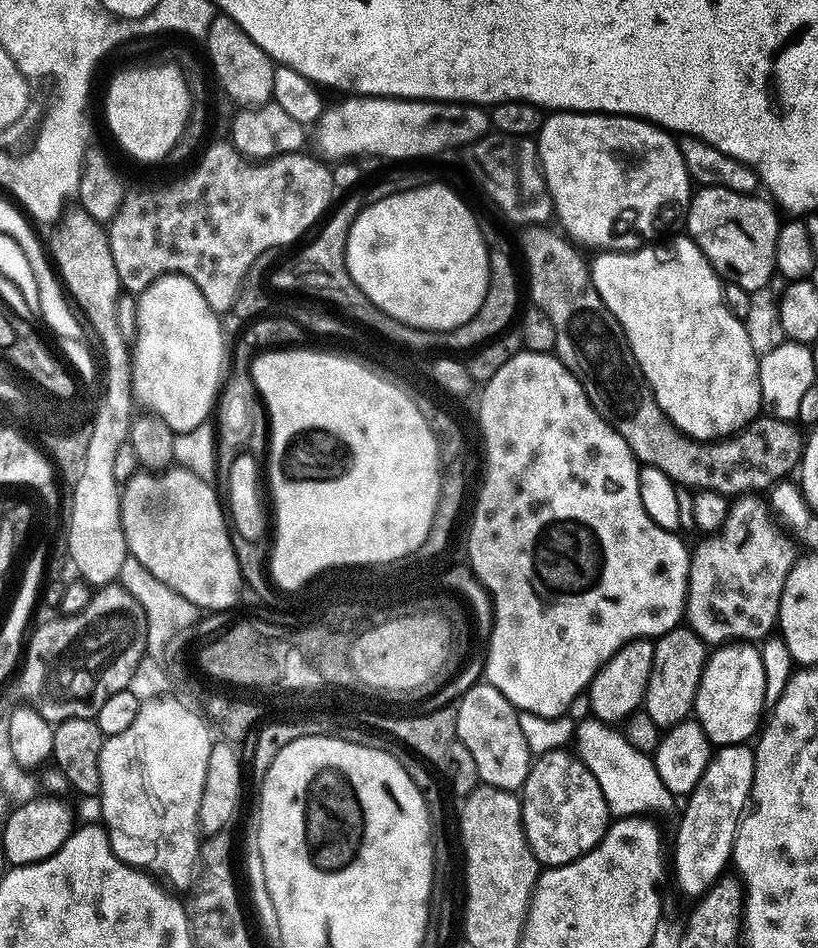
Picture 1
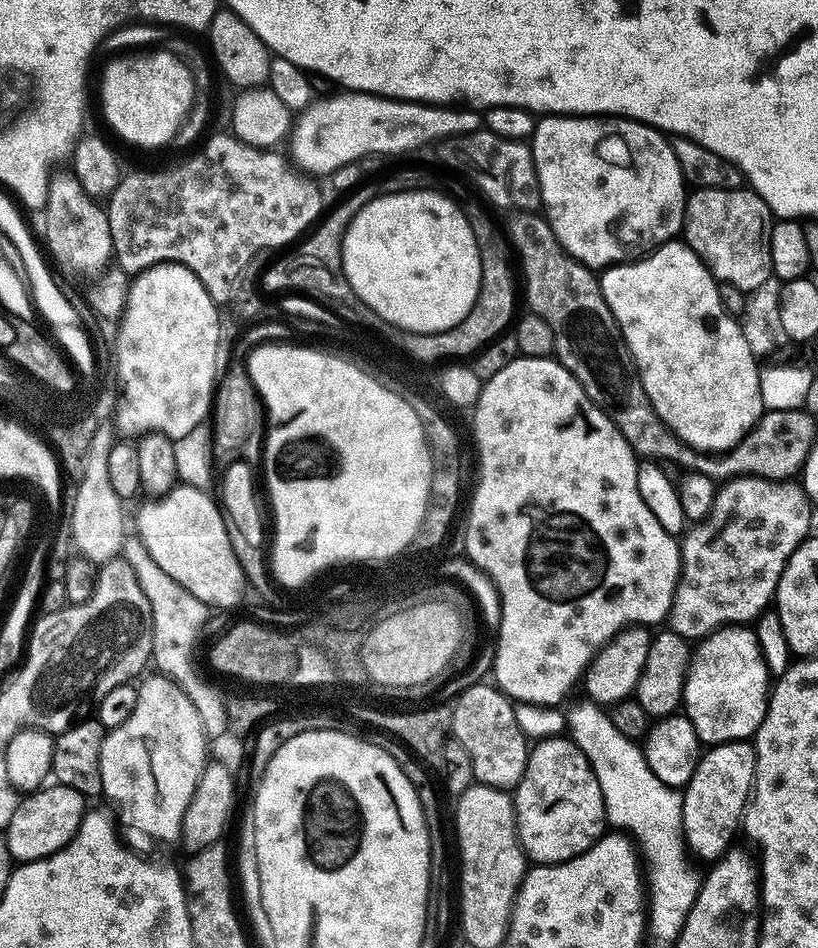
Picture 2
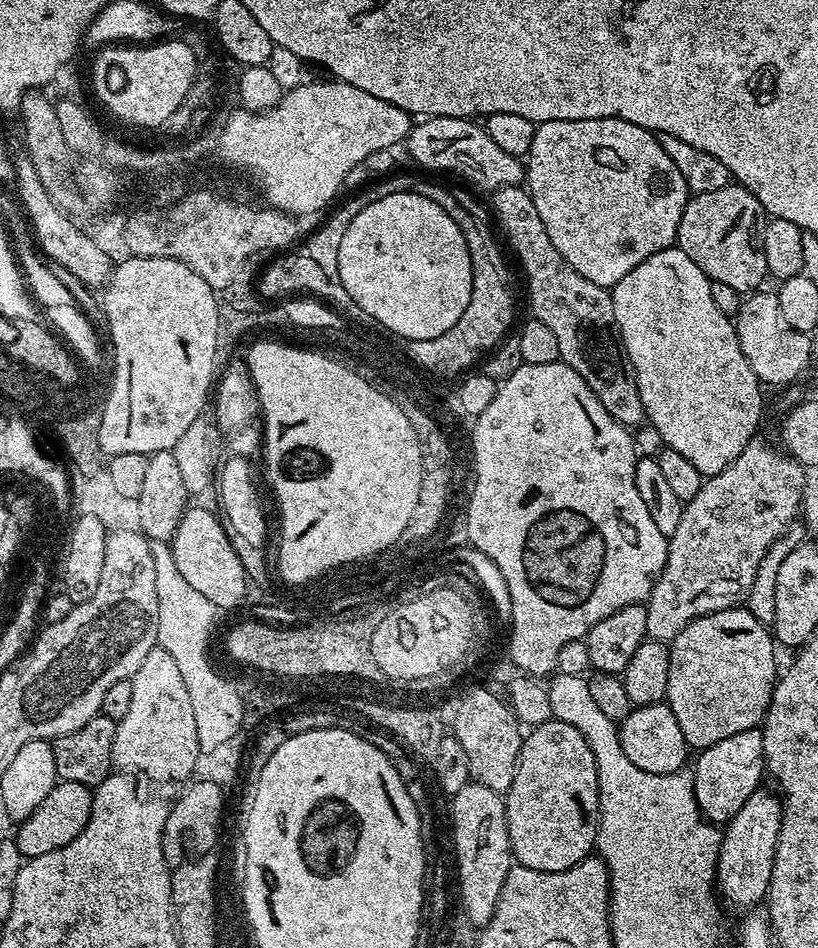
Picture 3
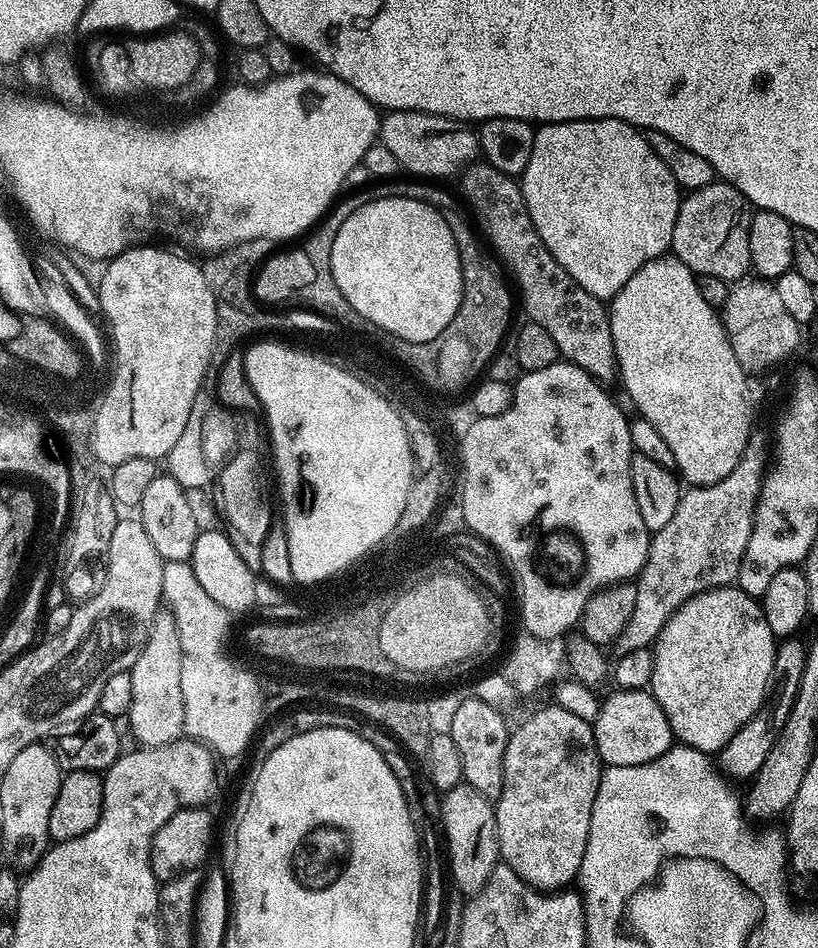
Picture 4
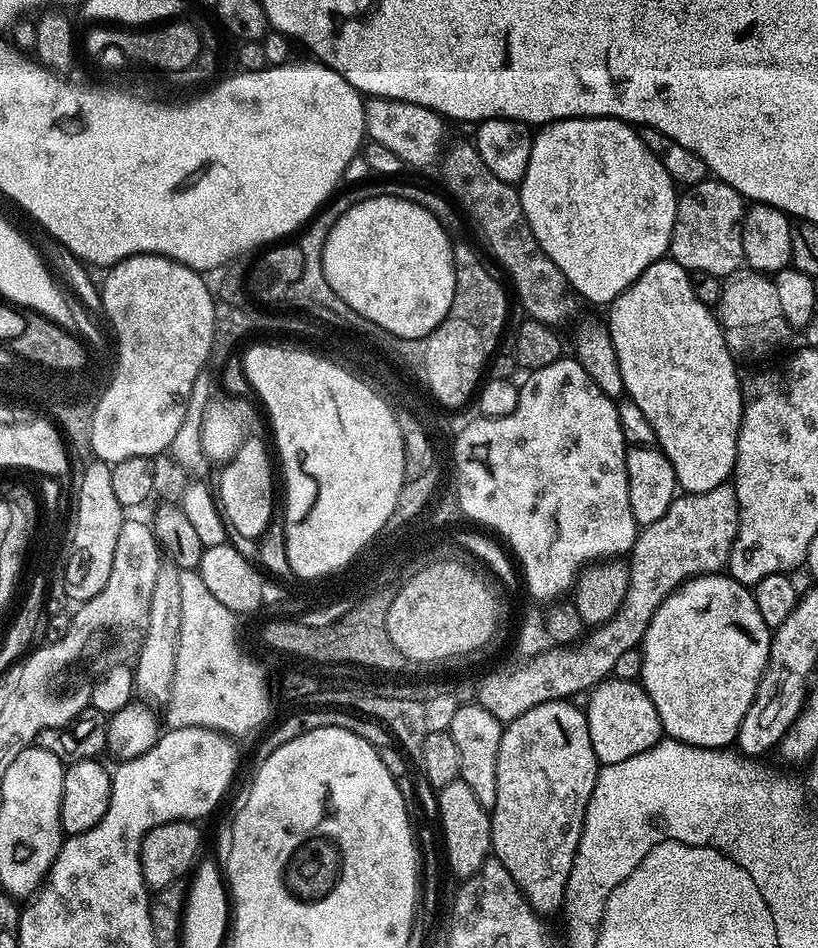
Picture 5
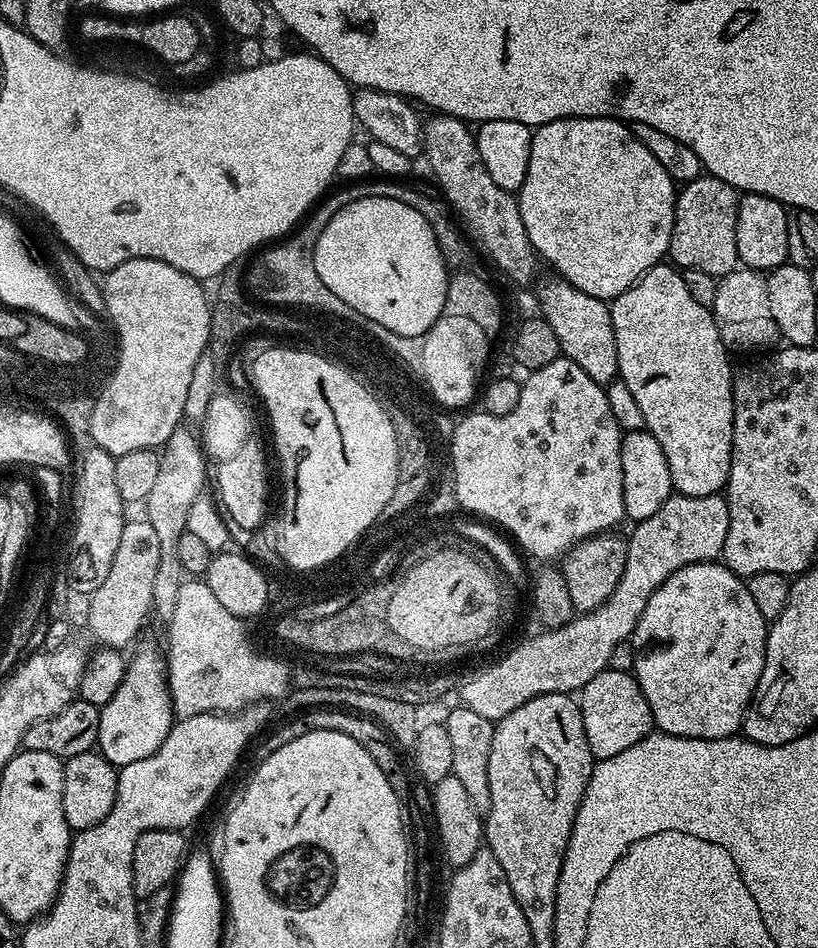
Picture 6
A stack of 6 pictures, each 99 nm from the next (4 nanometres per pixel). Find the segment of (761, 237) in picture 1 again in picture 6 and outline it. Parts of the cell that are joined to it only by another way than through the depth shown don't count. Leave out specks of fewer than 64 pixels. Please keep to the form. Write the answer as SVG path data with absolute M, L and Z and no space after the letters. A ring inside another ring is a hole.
M702 174L696 180L689 180L677 191L676 209L674 210L674 230L670 234L668 256L677 269L693 268L706 270L706 274L717 278L738 268L738 242L736 241L736 205L737 189L716 176Z

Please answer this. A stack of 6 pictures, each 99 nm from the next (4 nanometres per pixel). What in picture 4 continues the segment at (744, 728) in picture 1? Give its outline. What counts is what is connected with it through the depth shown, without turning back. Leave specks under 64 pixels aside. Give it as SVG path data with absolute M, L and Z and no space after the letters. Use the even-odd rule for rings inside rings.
M739 586L699 592L686 601L666 622L652 648L654 674L650 691L666 714L673 737L683 747L719 754L768 699L777 647L778 637L766 626L757 597L748 596Z

